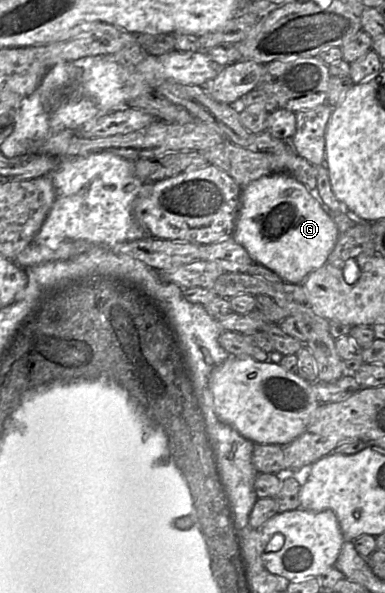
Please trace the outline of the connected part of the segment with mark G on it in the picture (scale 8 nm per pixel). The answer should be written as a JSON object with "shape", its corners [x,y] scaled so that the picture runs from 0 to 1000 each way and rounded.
{"shape":[[[719,292],[704,293],[696,297],[681,297],[678,300],[655,305],[644,312],[634,314],[626,322],[623,332],[623,347],[621,358],[610,376],[608,391],[603,395],[603,401],[618,411],[631,415],[660,444],[678,445],[701,455],[719,460],[738,476],[758,477],[758,479],[777,479],[787,477],[787,474],[797,469],[797,465],[823,455],[826,452],[836,450],[852,437],[852,432],[865,423],[875,405],[881,400],[881,388],[865,369],[860,368],[852,354],[810,329],[803,319],[784,310],[782,307],[771,305],[764,298],[745,292]]]}

